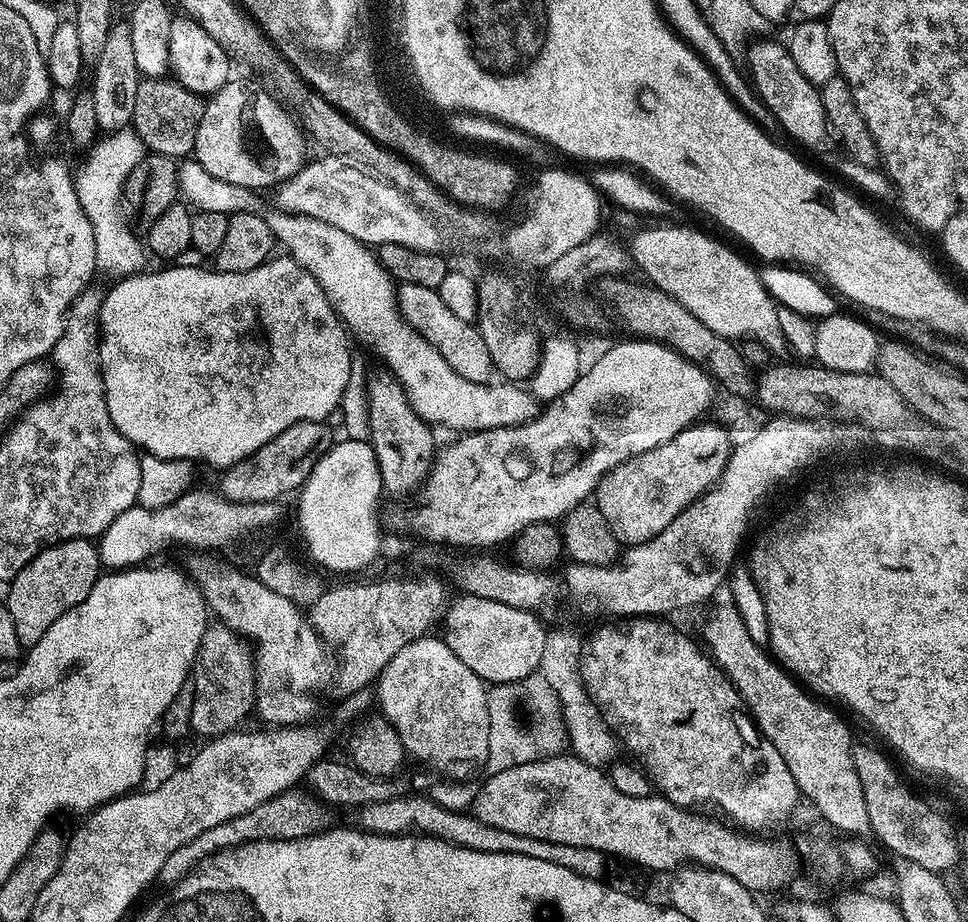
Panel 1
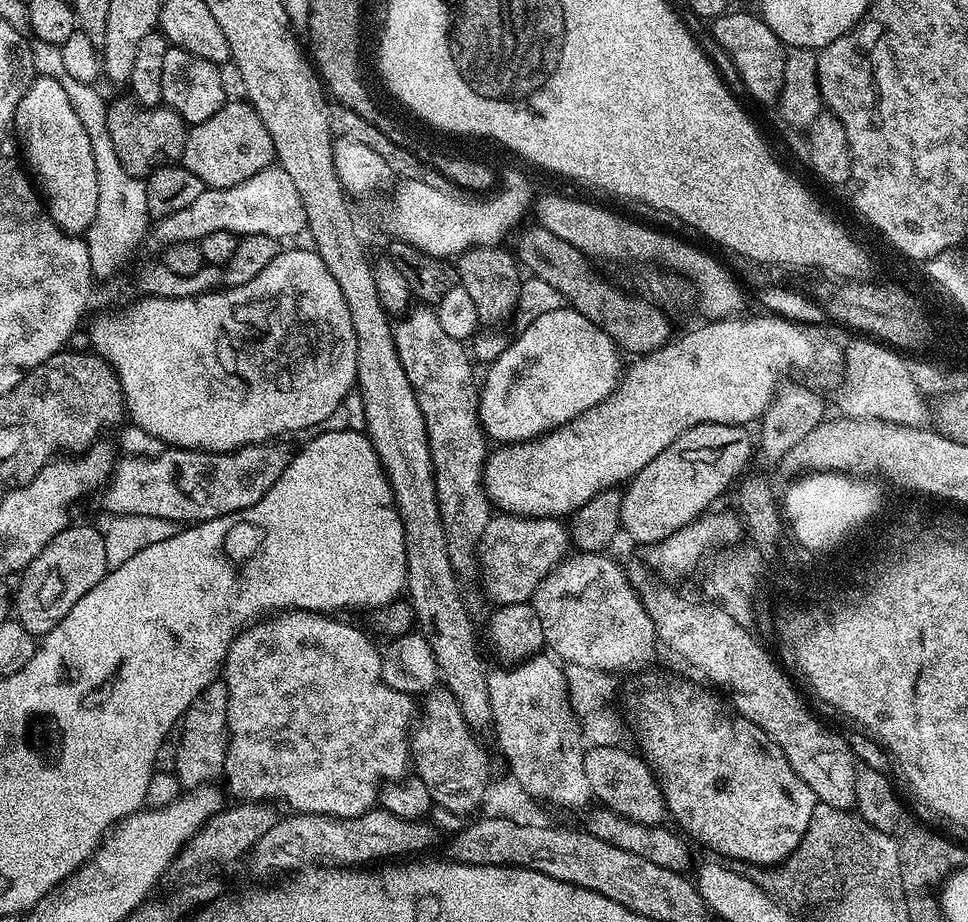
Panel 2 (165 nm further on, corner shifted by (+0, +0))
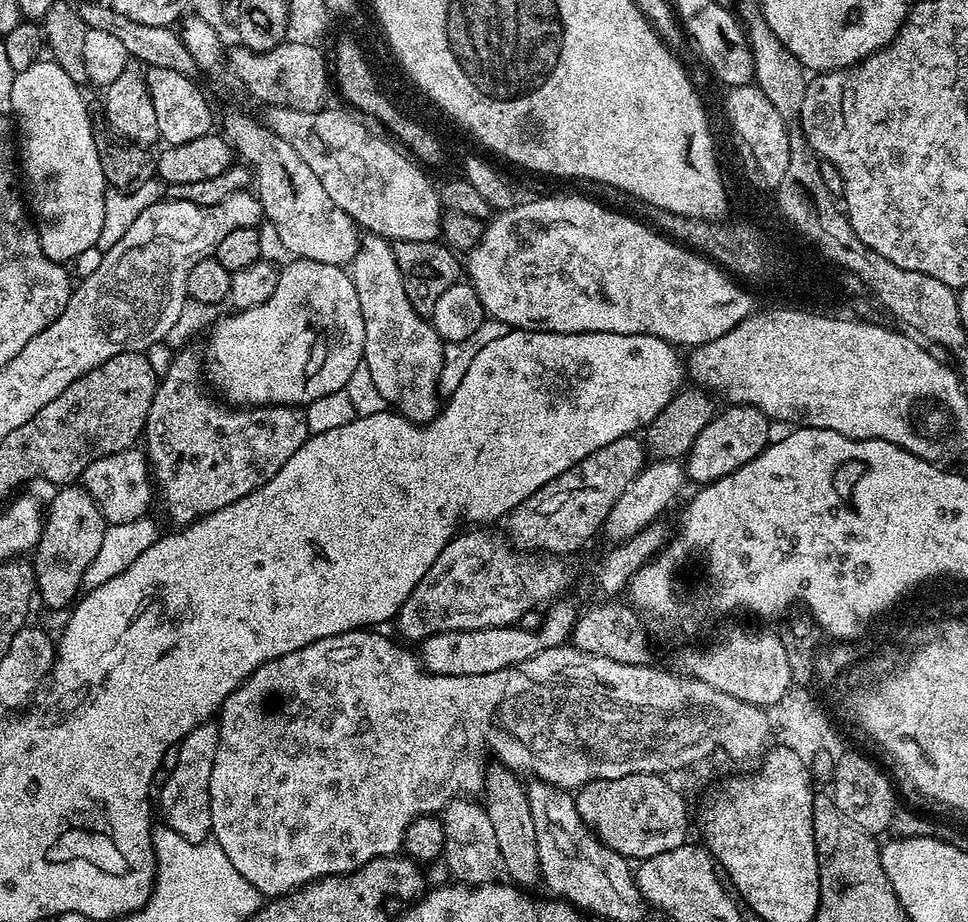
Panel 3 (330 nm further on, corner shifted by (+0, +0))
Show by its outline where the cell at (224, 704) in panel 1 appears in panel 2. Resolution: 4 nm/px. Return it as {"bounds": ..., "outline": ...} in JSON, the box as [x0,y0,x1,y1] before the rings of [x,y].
{"bounds":[174,678,228,789],"outline":[[[217,678],[202,690],[202,694],[198,694],[198,698],[194,698],[194,702],[190,702],[178,725],[179,732],[180,738],[175,741],[177,762],[174,771],[180,779],[181,789],[211,785],[223,773],[228,749],[228,688],[223,679]]]}

